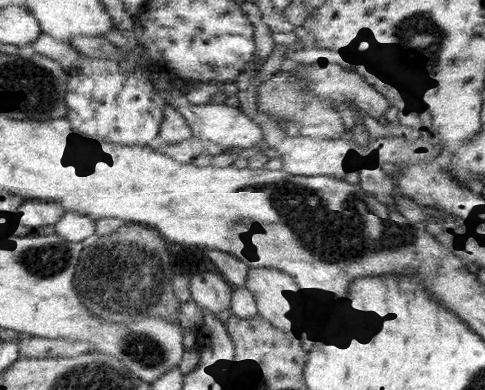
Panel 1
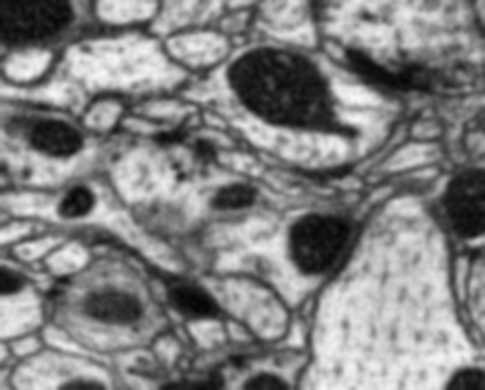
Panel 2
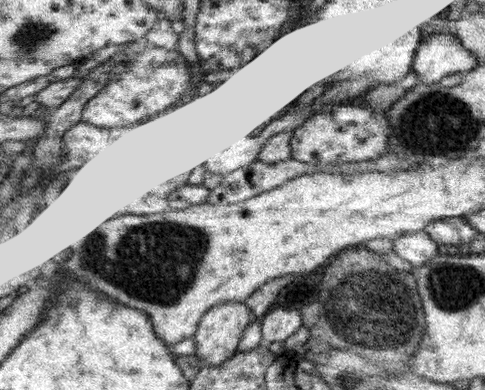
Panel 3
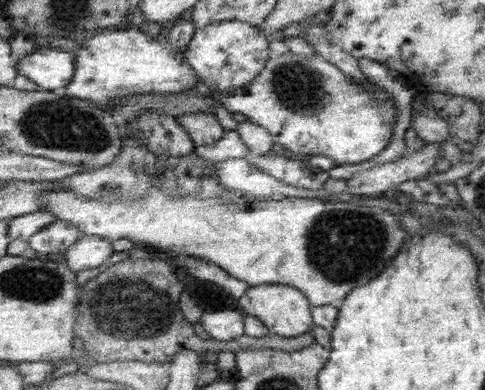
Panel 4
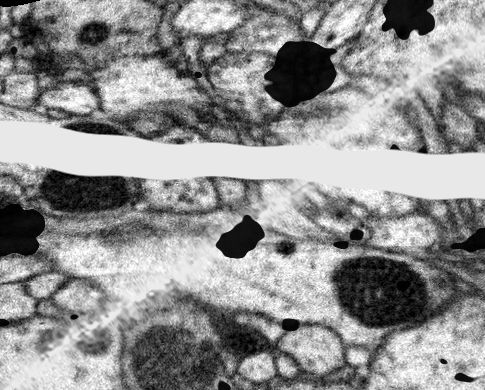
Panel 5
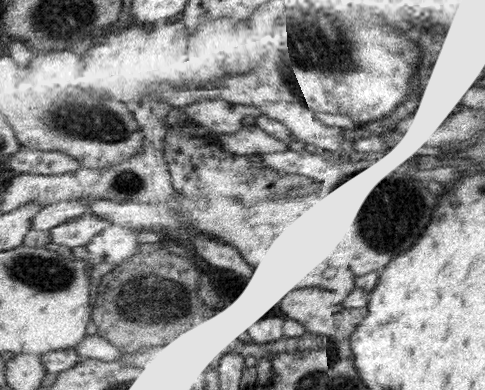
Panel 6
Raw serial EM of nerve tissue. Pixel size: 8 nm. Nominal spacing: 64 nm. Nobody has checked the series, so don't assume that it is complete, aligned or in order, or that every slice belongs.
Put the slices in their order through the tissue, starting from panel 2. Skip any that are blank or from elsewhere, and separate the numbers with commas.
2, 6, 4, 5, 3, 1

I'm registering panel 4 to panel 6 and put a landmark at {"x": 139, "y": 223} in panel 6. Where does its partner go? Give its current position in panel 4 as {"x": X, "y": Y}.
{"x": 119, "y": 229}

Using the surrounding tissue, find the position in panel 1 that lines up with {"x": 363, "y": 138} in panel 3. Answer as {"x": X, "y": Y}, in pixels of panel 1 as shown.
{"x": 96, "y": 107}

